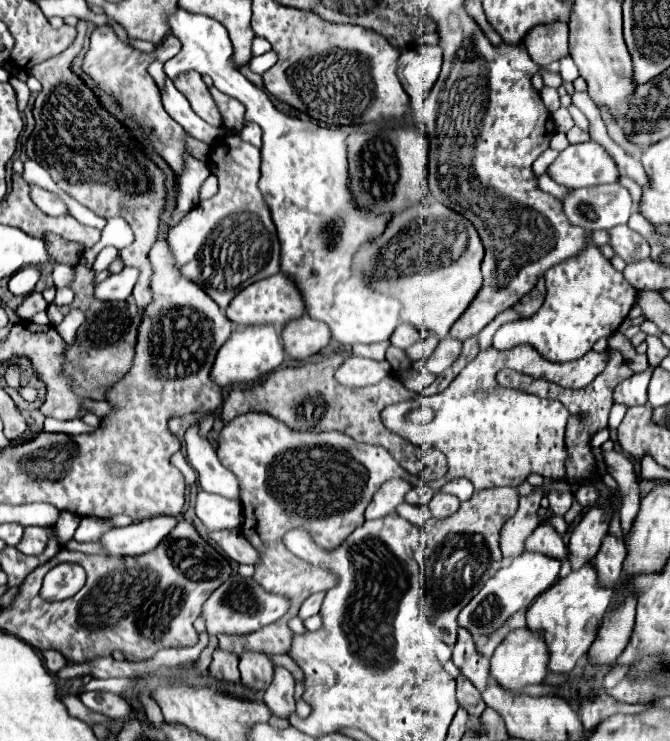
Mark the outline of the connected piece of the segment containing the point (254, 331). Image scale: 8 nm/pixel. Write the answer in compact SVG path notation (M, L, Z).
M248 326L238 328L226 340L226 344L218 350L210 378L216 386L232 386L232 384L256 384L262 376L276 370L284 362L286 354L280 344L280 334L274 326Z

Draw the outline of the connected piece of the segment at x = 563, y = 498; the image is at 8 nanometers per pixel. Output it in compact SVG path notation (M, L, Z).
M550 490L548 492L548 502L550 502L550 510L558 516L564 516L572 504L572 494L564 492L564 490Z

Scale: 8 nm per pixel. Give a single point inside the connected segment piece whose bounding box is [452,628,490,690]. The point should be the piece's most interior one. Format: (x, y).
(475, 667)

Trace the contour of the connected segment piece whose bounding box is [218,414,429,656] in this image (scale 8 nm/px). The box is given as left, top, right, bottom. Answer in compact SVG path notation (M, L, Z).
M244 414L228 422L220 432L220 446L218 446L218 458L224 468L228 468L240 482L240 502L244 512L244 524L242 532L248 542L262 554L262 562L256 564L254 580L266 588L266 592L286 596L290 600L288 612L274 624L264 626L258 632L252 632L248 636L220 636L220 648L226 652L232 652L236 656L242 656L246 650L264 652L266 656L274 654L288 654L292 644L292 630L288 628L288 620L298 614L300 604L314 592L328 590L336 586L336 578L326 568L316 568L310 564L304 564L304 560L292 556L284 548L284 534L292 528L308 528L308 534L320 548L326 548L328 552L336 548L336 544L342 544L362 522L364 522L364 510L372 500L372 494L380 488L382 482L388 478L404 478L413 486L429 481L423 481L410 472L398 472L398 462L376 462L376 446L360 444L346 434L340 432L296 432L290 428L284 428L284 424L268 414Z

